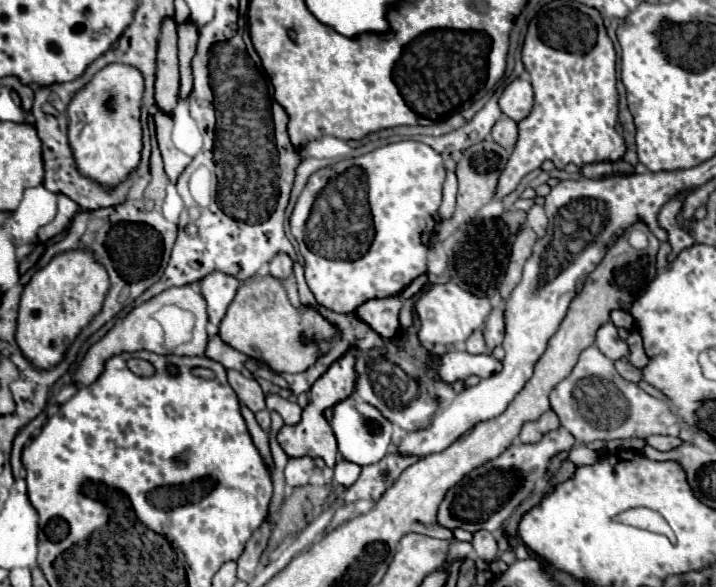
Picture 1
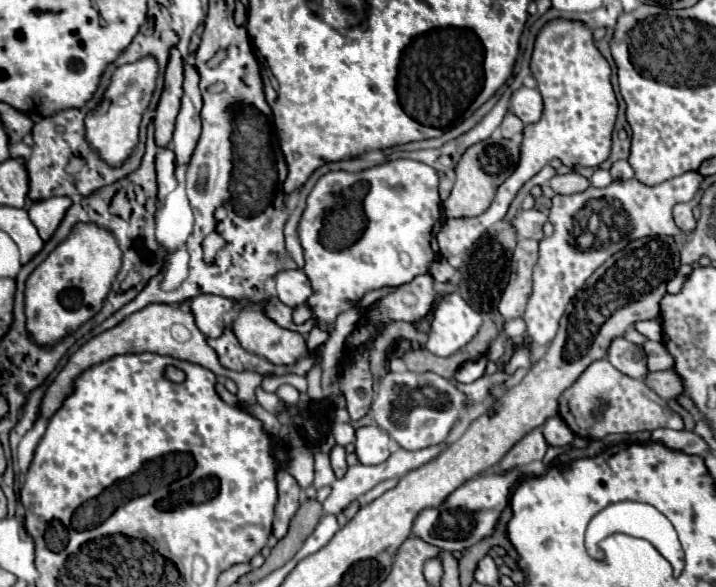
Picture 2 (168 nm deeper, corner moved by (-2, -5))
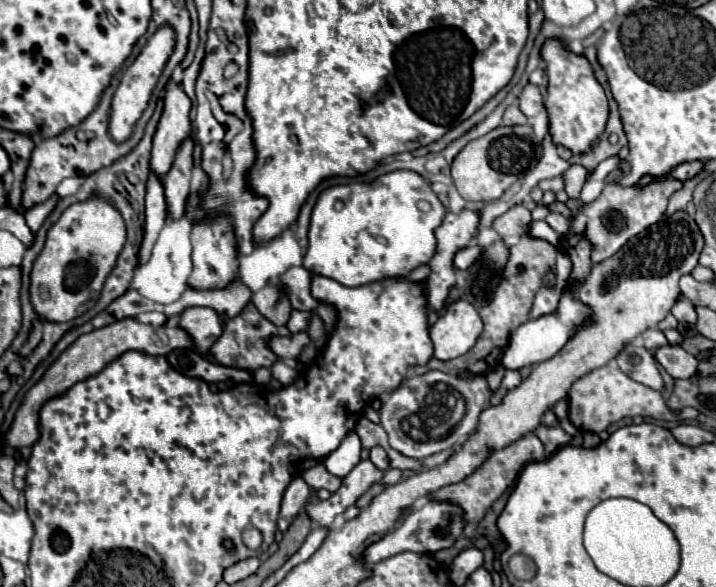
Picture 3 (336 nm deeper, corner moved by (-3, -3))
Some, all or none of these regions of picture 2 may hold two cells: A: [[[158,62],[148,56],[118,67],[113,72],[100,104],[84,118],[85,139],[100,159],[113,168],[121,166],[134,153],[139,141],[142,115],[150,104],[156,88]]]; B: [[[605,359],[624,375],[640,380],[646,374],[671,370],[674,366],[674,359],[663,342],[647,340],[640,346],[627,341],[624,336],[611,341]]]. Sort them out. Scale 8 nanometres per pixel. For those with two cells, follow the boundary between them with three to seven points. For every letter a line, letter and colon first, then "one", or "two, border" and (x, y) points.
A: one
B: two, border (643, 346), (645, 360), (647, 373)

